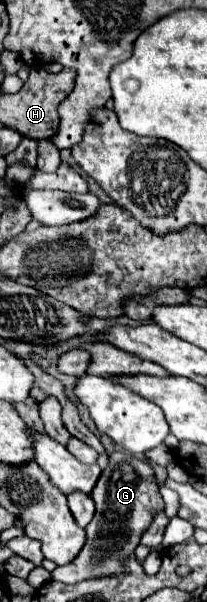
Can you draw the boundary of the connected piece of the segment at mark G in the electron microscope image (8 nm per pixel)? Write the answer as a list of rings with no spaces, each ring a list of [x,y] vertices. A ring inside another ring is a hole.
[[[112,452],[106,470],[92,492],[96,514],[86,528],[88,540],[82,552],[66,566],[58,566],[52,572],[52,580],[64,584],[76,584],[88,578],[116,576],[122,572],[124,560],[140,544],[142,532],[150,526],[152,518],[164,510],[164,500],[158,492],[156,476],[146,460],[140,460],[128,452]]]

